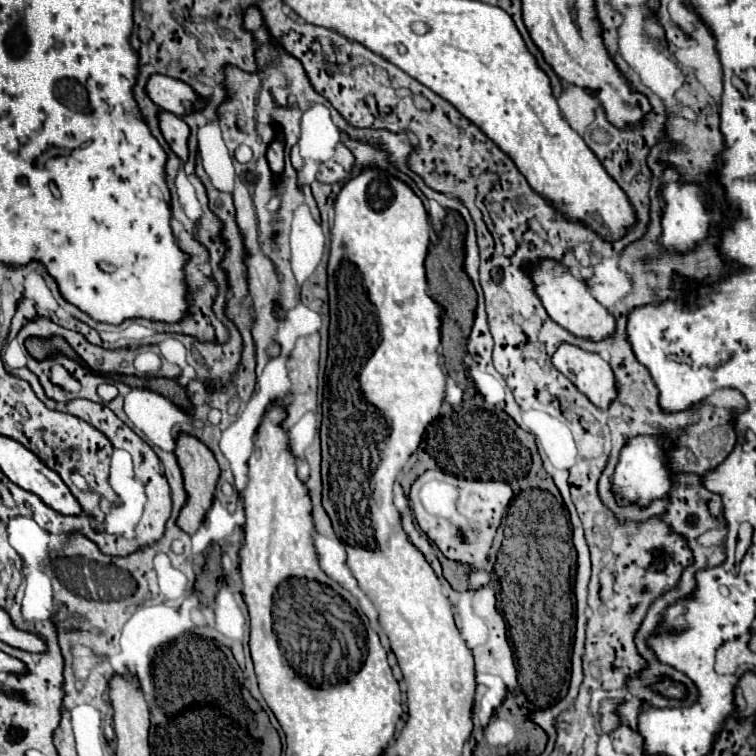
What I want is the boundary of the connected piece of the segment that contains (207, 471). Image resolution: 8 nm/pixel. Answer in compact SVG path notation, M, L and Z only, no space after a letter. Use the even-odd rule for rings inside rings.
M181 434L181 436L179 436L177 446L175 446L175 454L177 454L179 466L181 466L181 470L183 470L185 490L189 492L189 504L183 506L177 524L181 524L181 528L183 528L187 534L195 534L197 528L201 526L203 518L205 518L205 512L207 512L207 510L211 508L211 504L213 504L215 484L217 484L217 480L219 480L219 464L217 464L217 460L215 460L213 452L211 452L203 442L199 442L197 438L187 436L187 434Z

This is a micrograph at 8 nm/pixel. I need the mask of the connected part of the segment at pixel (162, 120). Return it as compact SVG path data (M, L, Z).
M163 112L159 116L159 126L161 126L161 132L165 136L165 140L169 142L169 146L173 148L173 152L183 160L187 162L189 158L189 146L187 146L187 140L189 140L189 126L175 114L171 112Z

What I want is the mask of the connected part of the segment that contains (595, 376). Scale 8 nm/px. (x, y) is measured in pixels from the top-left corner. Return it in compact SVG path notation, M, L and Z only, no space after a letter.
M563 342L551 358L553 366L567 376L593 404L607 408L609 400L617 396L611 366L593 352L585 352L573 344Z

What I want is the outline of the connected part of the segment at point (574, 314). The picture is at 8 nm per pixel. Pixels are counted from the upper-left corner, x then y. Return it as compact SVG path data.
M543 258L539 264L527 266L527 268L529 268L529 276L531 276L533 288L541 300L541 304L545 306L547 314L557 324L561 324L563 328L567 328L575 336L585 336L589 340L603 340L605 336L615 332L613 316L589 294L585 282L575 278L561 262L551 260L551 258Z

